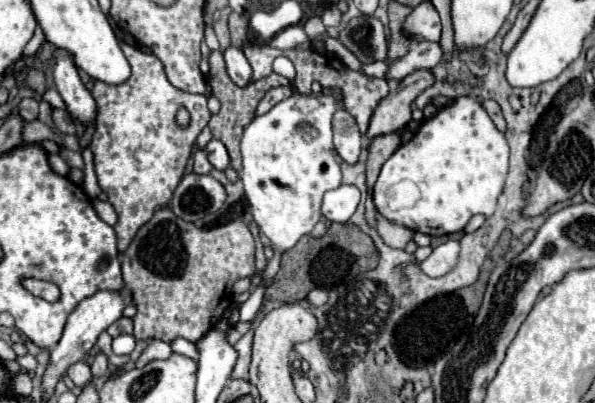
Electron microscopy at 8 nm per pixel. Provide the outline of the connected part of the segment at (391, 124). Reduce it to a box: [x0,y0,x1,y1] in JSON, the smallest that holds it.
[366,70,432,142]

